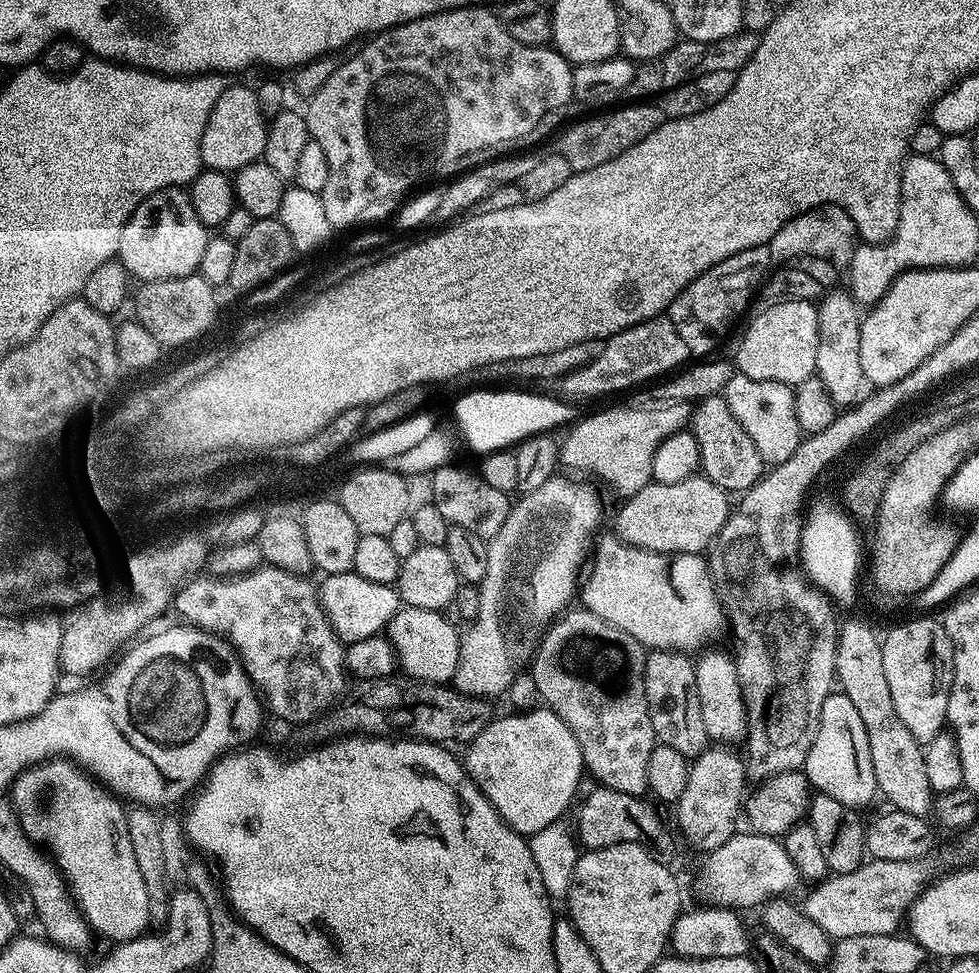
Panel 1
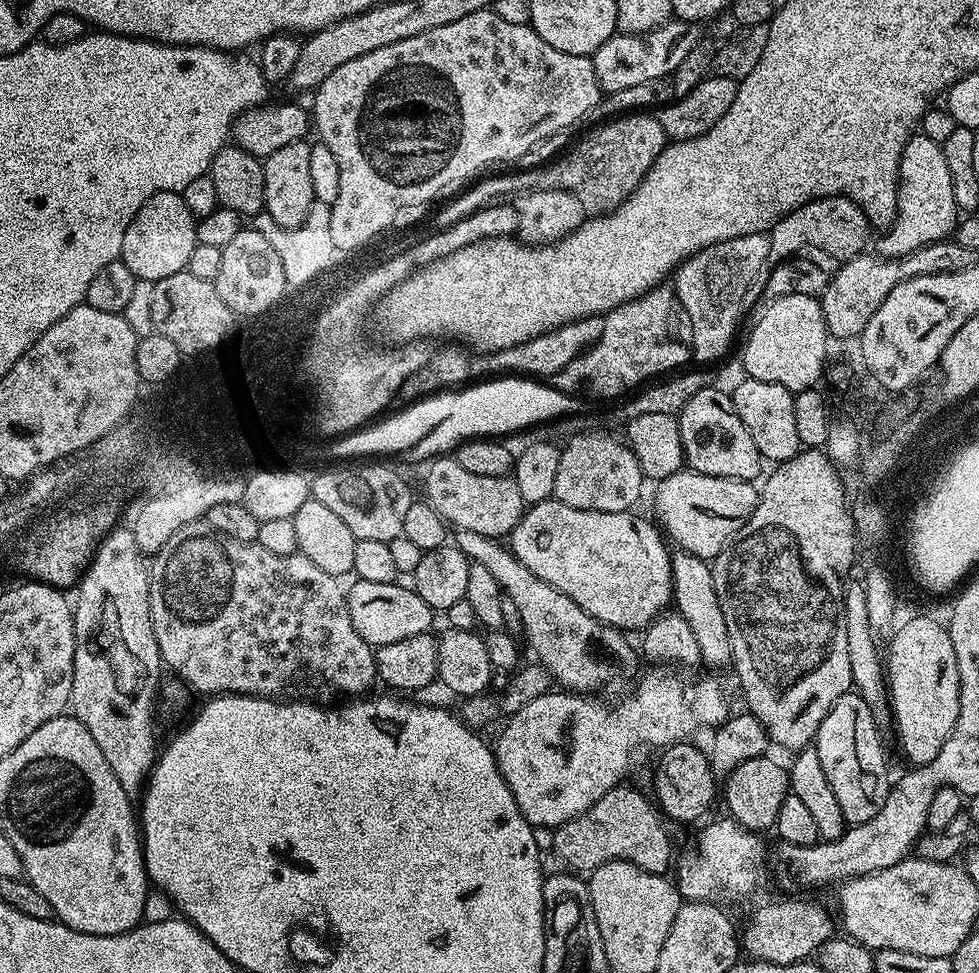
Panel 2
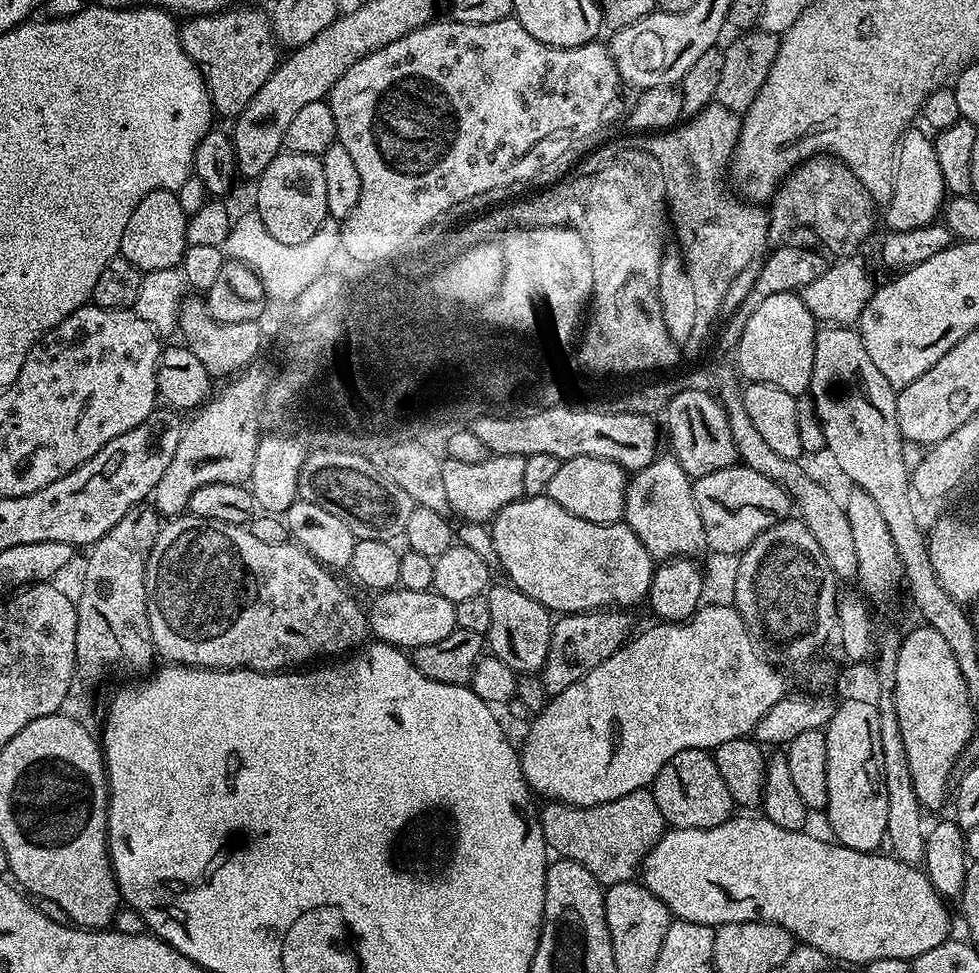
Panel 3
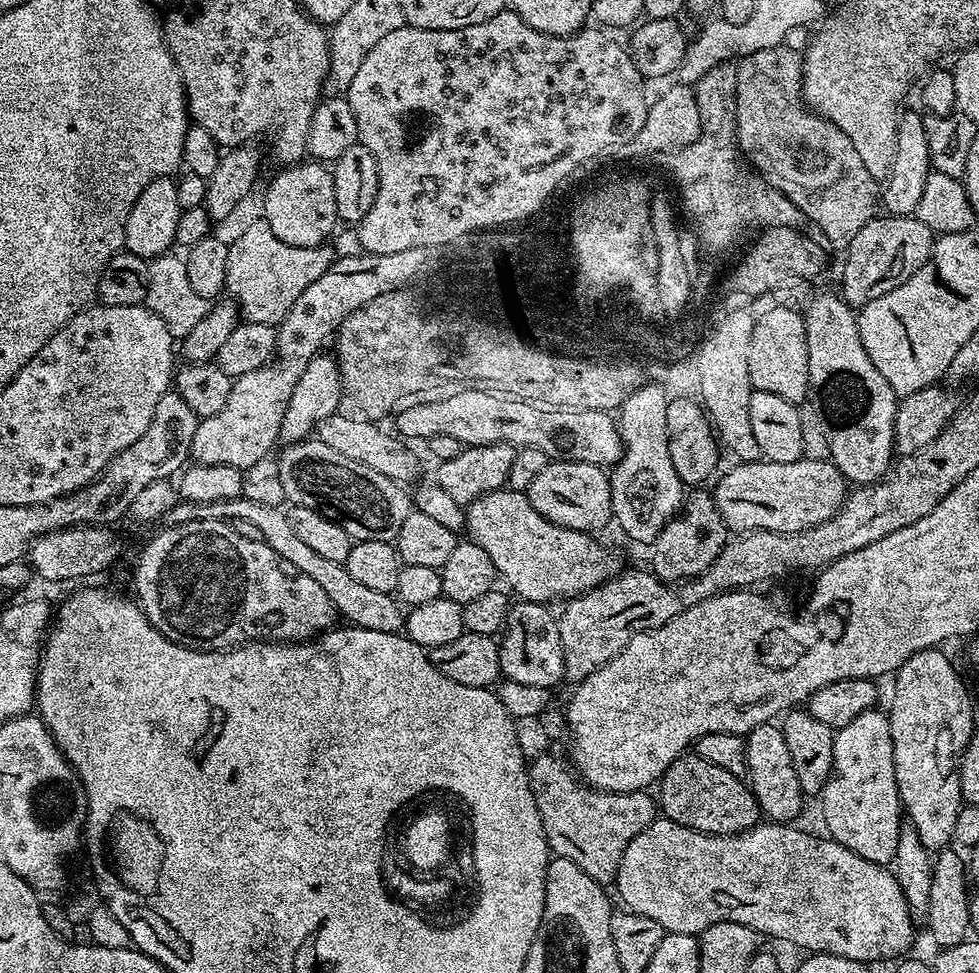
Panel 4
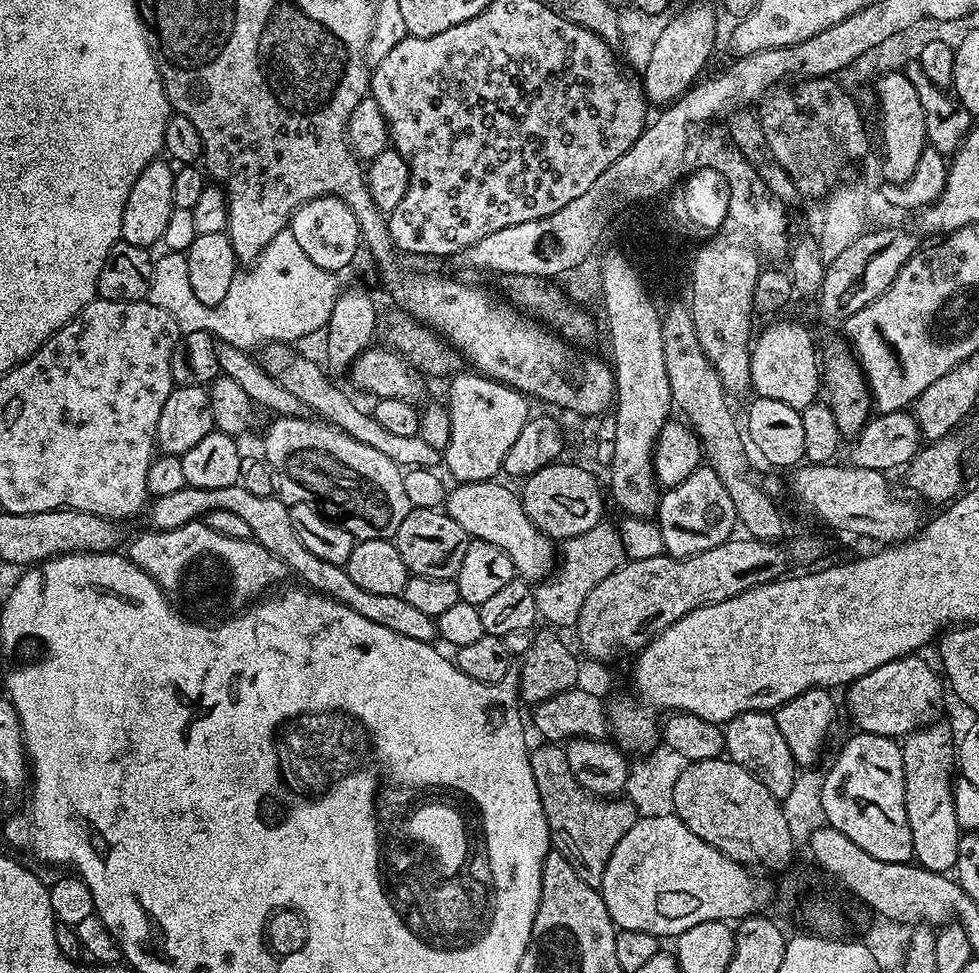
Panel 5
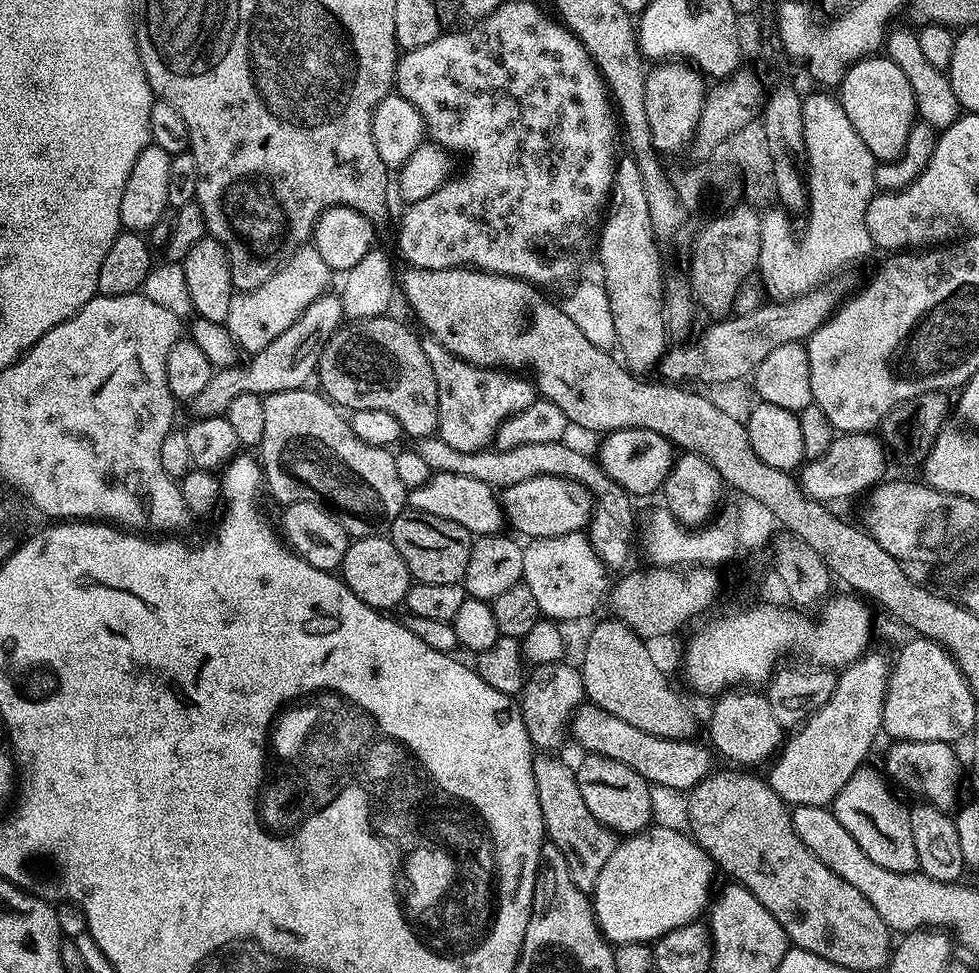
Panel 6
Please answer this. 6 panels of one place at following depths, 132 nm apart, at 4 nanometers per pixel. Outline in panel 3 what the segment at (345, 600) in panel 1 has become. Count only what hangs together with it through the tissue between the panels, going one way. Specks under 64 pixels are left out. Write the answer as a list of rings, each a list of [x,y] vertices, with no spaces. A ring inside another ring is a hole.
[[[397,587],[379,593],[375,597],[372,609],[367,609],[368,626],[371,635],[377,641],[395,644],[401,650],[415,650],[430,646],[430,642],[442,642],[456,629],[456,606],[437,592],[415,592]]]

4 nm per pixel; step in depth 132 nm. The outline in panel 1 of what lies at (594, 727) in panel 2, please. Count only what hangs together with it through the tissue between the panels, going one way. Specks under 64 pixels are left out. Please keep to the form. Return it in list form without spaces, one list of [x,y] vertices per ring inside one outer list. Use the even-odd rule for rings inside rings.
[[[537,706],[512,715],[516,716],[497,715],[467,745],[466,767],[468,776],[486,794],[498,815],[527,838],[557,823],[563,817],[560,815],[573,807],[580,775],[585,775],[586,769],[578,738],[557,712]]]

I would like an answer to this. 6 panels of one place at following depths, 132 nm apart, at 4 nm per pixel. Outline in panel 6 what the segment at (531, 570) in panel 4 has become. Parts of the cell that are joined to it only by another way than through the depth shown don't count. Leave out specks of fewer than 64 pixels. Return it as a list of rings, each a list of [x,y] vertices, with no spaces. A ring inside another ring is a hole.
[[[432,472],[428,480],[407,493],[406,504],[413,512],[425,512],[458,522],[458,526],[476,536],[494,536],[506,524],[497,498],[494,489],[486,482],[478,482],[478,478],[466,478],[466,474]]]

